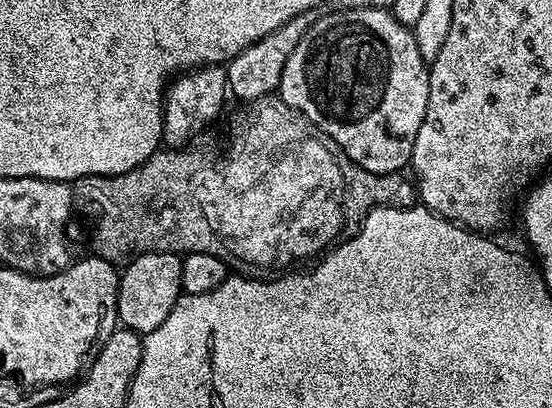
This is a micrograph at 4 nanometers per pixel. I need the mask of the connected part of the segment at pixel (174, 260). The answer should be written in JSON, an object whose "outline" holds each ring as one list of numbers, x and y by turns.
{"outline":[[140,253,126,262,119,274,117,295,118,324,124,329,134,329,140,335,151,333,165,323,169,311,183,293,181,287,181,263,183,257,177,253]]}

